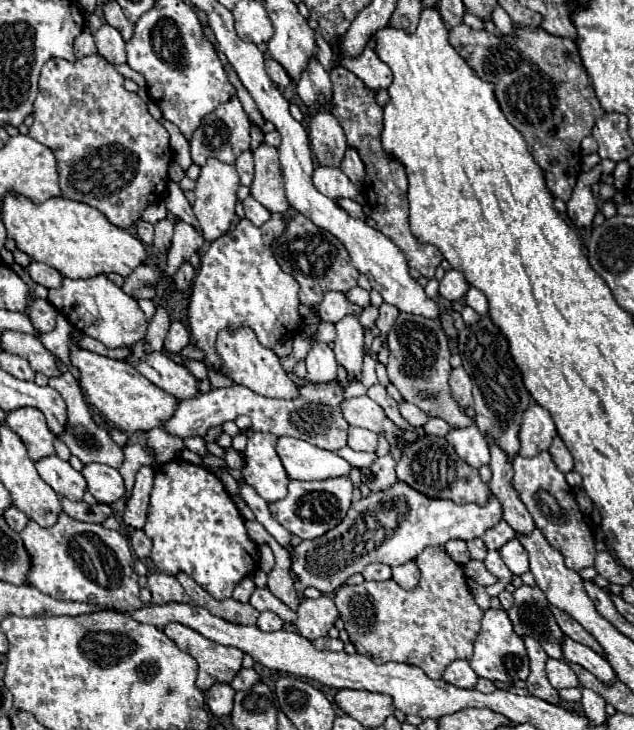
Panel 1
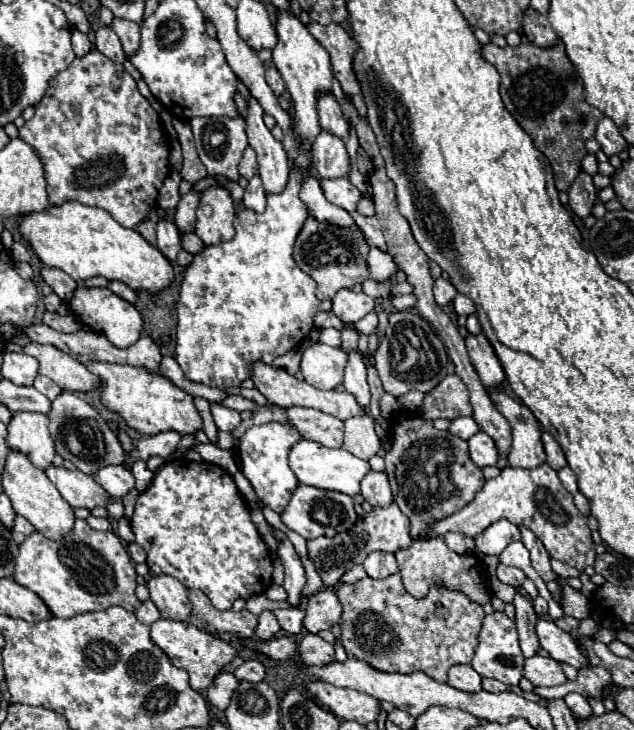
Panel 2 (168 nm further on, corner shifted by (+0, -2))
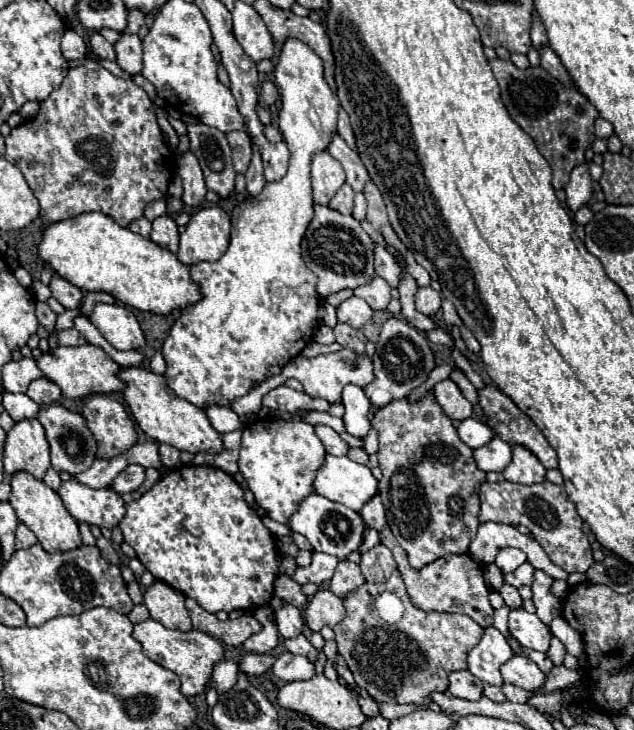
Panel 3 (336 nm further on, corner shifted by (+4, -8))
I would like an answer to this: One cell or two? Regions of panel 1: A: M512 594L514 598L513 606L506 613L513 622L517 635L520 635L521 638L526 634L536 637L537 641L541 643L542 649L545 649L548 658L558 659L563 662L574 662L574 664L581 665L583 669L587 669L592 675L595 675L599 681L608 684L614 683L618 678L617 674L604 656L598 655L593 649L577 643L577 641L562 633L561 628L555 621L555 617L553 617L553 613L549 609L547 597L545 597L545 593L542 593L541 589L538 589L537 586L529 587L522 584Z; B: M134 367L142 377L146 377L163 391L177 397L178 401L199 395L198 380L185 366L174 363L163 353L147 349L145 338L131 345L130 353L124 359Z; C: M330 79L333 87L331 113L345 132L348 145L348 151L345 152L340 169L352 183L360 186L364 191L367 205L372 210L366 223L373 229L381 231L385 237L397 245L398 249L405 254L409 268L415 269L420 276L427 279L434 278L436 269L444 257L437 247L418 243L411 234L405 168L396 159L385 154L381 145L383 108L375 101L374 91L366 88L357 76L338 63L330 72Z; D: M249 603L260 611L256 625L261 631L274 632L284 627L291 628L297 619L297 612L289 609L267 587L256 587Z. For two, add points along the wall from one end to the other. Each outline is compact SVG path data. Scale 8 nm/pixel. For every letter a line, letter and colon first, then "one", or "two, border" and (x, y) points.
A: two, border (563, 634), (560, 637), (560, 649), (566, 661)
B: one
C: two, border (348, 148), (351, 147), (358, 154), (363, 164), (364, 174), (361, 186)
D: two, border (260, 612), (271, 610), (285, 626)

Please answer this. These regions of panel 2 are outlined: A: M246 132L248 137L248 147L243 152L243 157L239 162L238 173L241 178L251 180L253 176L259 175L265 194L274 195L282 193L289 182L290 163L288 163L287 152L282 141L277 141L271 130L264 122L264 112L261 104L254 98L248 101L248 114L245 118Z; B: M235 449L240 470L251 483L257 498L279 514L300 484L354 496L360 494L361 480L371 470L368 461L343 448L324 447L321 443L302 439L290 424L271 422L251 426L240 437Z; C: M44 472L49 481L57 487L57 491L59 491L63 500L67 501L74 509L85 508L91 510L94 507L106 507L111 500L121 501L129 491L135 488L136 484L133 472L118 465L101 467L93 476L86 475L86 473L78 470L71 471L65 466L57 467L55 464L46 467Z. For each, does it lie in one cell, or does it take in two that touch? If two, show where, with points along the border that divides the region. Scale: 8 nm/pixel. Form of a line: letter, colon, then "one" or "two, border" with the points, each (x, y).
A: two, border (248, 146), (254, 151), (258, 173)
B: two, border (301, 439), (297, 440), (287, 453), (287, 464), (300, 483)
C: two, border (92, 476), (102, 488), (111, 499)

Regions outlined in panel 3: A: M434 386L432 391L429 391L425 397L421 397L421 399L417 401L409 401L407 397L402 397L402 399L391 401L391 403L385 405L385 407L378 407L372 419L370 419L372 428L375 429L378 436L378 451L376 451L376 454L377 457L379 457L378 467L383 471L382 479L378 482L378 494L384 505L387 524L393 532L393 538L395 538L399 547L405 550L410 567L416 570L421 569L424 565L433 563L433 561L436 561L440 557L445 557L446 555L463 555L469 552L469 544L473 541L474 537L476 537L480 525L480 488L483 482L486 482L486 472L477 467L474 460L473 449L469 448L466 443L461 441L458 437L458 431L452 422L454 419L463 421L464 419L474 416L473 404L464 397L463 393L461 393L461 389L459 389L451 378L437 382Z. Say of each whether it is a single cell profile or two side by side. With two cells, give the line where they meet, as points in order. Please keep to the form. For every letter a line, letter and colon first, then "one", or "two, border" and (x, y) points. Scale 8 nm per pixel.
A: two, border (432, 391), (436, 402), (451, 420)

